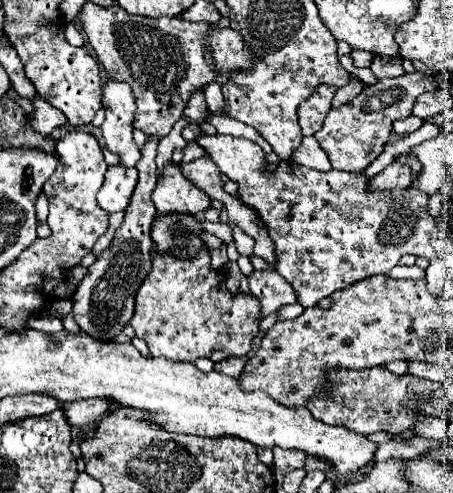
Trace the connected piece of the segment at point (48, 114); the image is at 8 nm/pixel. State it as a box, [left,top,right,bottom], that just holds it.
[30,95,66,135]

